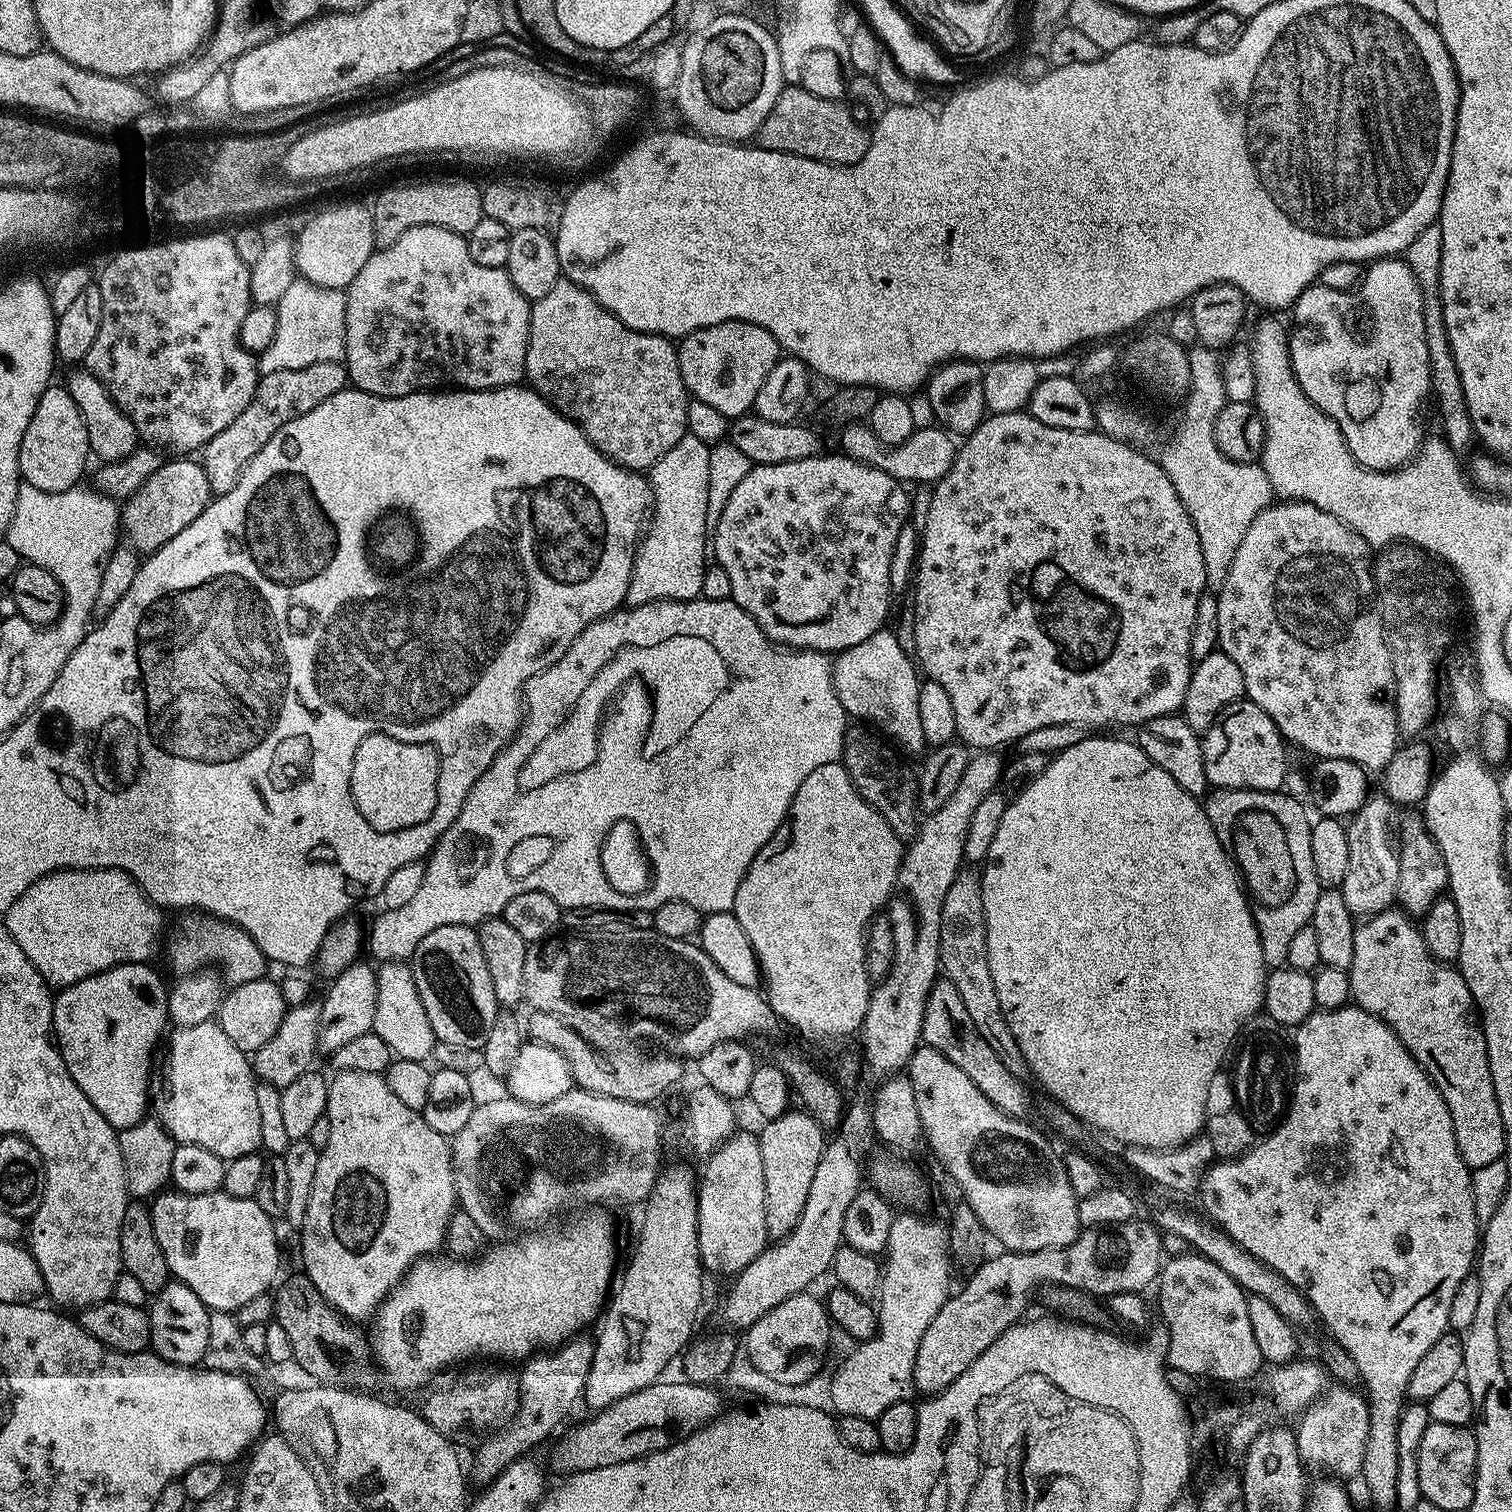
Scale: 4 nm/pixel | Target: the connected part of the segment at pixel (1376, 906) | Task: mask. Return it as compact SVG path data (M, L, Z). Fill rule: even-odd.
M1372 794L1347 821L1350 862L1346 866L1346 878L1340 883L1339 889L1346 898L1346 906L1350 906L1353 917L1367 918L1384 912L1397 903L1400 854L1393 847L1393 829L1392 832L1388 829L1392 824L1392 811L1394 805L1387 796Z

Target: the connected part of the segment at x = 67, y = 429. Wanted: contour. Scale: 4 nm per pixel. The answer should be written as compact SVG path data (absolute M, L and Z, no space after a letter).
M50 386L38 398L38 410L22 434L22 446L18 454L20 475L23 483L38 486L38 490L61 492L77 487L81 483L80 475L90 461L88 431L80 408L70 398L67 387Z

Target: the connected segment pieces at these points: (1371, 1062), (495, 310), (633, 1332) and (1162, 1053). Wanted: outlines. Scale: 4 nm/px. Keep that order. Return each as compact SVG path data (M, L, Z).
M1345 1006L1331 1010L1316 1010L1294 1029L1294 1083L1284 1119L1263 1137L1253 1143L1247 1152L1235 1158L1224 1158L1213 1163L1200 1177L1199 1207L1203 1215L1213 1224L1223 1228L1225 1234L1238 1246L1242 1246L1254 1258L1270 1266L1282 1278L1286 1278L1311 1304L1313 1313L1328 1327L1327 1335L1337 1340L1354 1358L1360 1371L1366 1399L1370 1410L1370 1434L1366 1442L1366 1456L1362 1469L1362 1481L1380 1508L1392 1508L1396 1502L1394 1482L1398 1478L1398 1422L1406 1407L1406 1393L1410 1374L1414 1366L1422 1362L1426 1350L1438 1342L1448 1331L1450 1301L1458 1286L1473 1271L1478 1260L1478 1241L1482 1228L1475 1214L1474 1194L1472 1193L1472 1172L1467 1162L1458 1154L1458 1142L1454 1138L1454 1122L1450 1110L1434 1082L1422 1070L1422 1066L1402 1046L1394 1030L1374 1014L1355 1006Z
M414 226L406 230L406 234L398 238L398 242L385 248L376 248L366 266L362 266L362 270L358 270L358 274L354 274L354 278L348 283L345 302L345 352L342 360L347 367L351 387L359 388L362 392L375 396L405 396L429 390L448 390L453 386L460 390L486 390L511 388L525 379L532 304L514 286L514 282L510 282L507 270L494 266L478 266L478 262L470 258L467 239L459 232L446 230L442 226Z
M686 1165L665 1167L654 1182L648 1199L643 1201L644 1217L640 1220L640 1237L628 1262L624 1277L619 1277L599 1321L600 1333L594 1336L594 1358L590 1374L584 1378L583 1407L599 1410L617 1404L622 1398L657 1383L672 1359L689 1347L696 1328L696 1315L704 1304L706 1273L698 1250L698 1180Z
M1092 734L1092 735L1089 735L1089 736L1088 736L1088 737L1087 737L1087 738L1086 738L1086 739L1084 739L1084 740L1083 740L1083 741L1082 741L1082 742L1078 742L1078 743L1077 743L1077 744L1075 744L1075 745L1074 745L1074 746L1070 746L1070 747L1069 747L1069 748L1067 748L1067 749L1066 749L1066 750L1065 750L1065 751L1064 751L1064 752L1058 752L1058 753L1056 753L1056 755L1055 755L1055 756L1053 756L1053 757L1051 757L1051 759L1049 759L1049 762L1048 762L1048 765L1047 765L1047 766L1046 766L1046 770L1042 770L1042 774L1041 774L1041 775L1040 775L1040 776L1039 776L1039 777L1038 777L1038 778L1034 778L1034 782L1030 782L1030 786L1026 786L1026 787L1025 787L1025 788L1024 788L1024 791L1022 791L1022 792L1017 792L1017 793L1015 793L1015 796L1014 796L1014 799L1013 799L1013 800L1012 800L1012 801L1011 801L1011 803L1009 803L1009 805L1008 805L1008 809L1007 809L1007 810L1006 810L1006 811L1005 811L1005 812L1004 812L1004 813L1003 813L1003 814L1002 814L1002 823L1003 823L1003 824L1004 824L1004 836L999 836L999 835L998 835L998 834L994 834L994 842L993 842L993 843L992 843L992 844L991 844L991 846L990 846L990 854L994 854L994 856L1000 856L1000 858L990 858L990 857L988 857L988 856L987 856L987 857L986 857L986 859L984 859L984 861L982 861L982 868L984 868L984 873L982 873L982 874L981 874L981 873L979 873L979 876L978 876L978 879L979 879L979 881L980 881L980 889L981 889L981 890L982 890L982 906L983 906L983 907L984 907L984 917L985 917L985 918L986 918L986 946L998 946L998 948L990 948L990 950L1000 950L1000 952L1002 952L1002 954L1004 954L1004 956L1008 956L1008 958L1010 958L1010 968L1008 968L1008 982L1010 982L1010 988L1004 988L1004 992L1006 992L1006 996L1002 996L1002 998L998 998L998 1000L1006 1000L1006 1002L1004 1002L1004 1005L1003 1005L1003 1006L1002 1006L1002 1014L1003 1014L1003 1015L1004 1015L1004 1017L1005 1017L1005 1018L1006 1018L1006 1022L1007 1022L1007 1023L1008 1023L1008 1025L1009 1025L1009 1026L1010 1026L1010 1030L1011 1030L1011 1031L1012 1031L1012 1033L1013 1033L1013 1034L1014 1034L1014 1038L1015 1038L1015 1039L1016 1039L1016 1041L1017 1041L1017 1042L1018 1042L1018 1046L1019 1046L1019 1047L1020 1047L1020 1049L1021 1049L1021 1050L1022 1050L1022 1054L1023 1054L1023 1055L1024 1055L1024 1057L1025 1057L1025 1058L1026 1058L1026 1062L1027 1062L1027 1063L1028 1063L1028 1070L1029 1070L1029 1073L1031 1073L1031 1075L1032 1075L1032 1076L1033 1076L1033 1077L1034 1077L1034 1076L1035 1076L1035 1075L1036 1075L1036 1080L1037 1080L1037 1082L1038 1082L1038 1083L1040 1083L1040 1084L1041 1084L1041 1086L1042 1086L1042 1087L1044 1087L1044 1088L1045 1088L1045 1090L1046 1090L1046 1091L1048 1091L1048 1092L1049 1092L1049 1094L1047 1094L1047 1095L1048 1095L1048 1096L1049 1096L1049 1097L1051 1097L1051 1099L1052 1099L1052 1100L1053 1100L1053 1101L1055 1101L1055 1103L1058 1103L1058 1104L1060 1104L1060 1105L1061 1105L1061 1107L1063 1107L1063 1108L1065 1108L1065 1109L1066 1109L1066 1110L1068 1110L1068 1111L1069 1111L1069 1112L1070 1112L1070 1114L1074 1114L1074 1115L1076 1115L1076 1116L1077 1116L1077 1118L1078 1118L1078 1119L1080 1119L1080 1120L1082 1120L1082 1121L1083 1121L1083 1122L1084 1122L1084 1124L1085 1124L1085 1125L1087 1125L1087 1127L1088 1127L1088 1128L1089 1128L1089 1129L1092 1129L1092 1128L1097 1128L1097 1130L1098 1130L1098 1131L1100 1131L1100 1132L1105 1132L1105 1134L1106 1134L1106 1135L1108 1135L1108 1136L1113 1136L1113 1138L1114 1138L1114 1139L1116 1139L1116 1140L1121 1140L1121 1142L1122 1142L1122 1143L1121 1143L1121 1145L1124 1145L1124 1146L1131 1146L1131 1147L1133 1147L1133 1148L1154 1148L1154 1149L1157 1149L1157 1150L1175 1150L1175 1149L1177 1149L1177 1148L1179 1148L1179 1147L1180 1147L1180 1145L1182 1145L1182 1144L1186 1144L1186 1143L1188 1143L1188 1141L1189 1141L1189 1140L1192 1140L1192 1139L1194 1139L1194 1137L1196 1137L1196 1136L1199 1136L1199 1135L1201 1135L1201 1132L1202 1132L1202 1129L1203 1129L1203 1128L1204 1128L1204 1127L1205 1127L1205 1124L1206 1124L1206 1116L1205 1116L1205 1120L1204 1120L1204 1111L1206 1111L1206 1110L1207 1110L1207 1108L1208 1108L1208 1091L1210 1091L1210 1090L1211 1090L1211 1088L1212 1088L1212 1079L1214 1079L1214 1078L1215 1078L1215 1076L1216 1076L1216 1071L1218 1071L1218 1070L1219 1070L1219 1068L1220 1068L1220 1063L1222 1063L1222 1062L1223 1062L1223 1060L1224 1060L1224 1055L1226 1055L1226 1054L1227 1054L1227 1052L1228 1052L1228 1051L1230 1051L1230 1050L1231 1050L1231 1048L1232 1048L1232 1043L1234 1043L1234 1044L1233 1044L1233 1048L1234 1048L1234 1045L1235 1045L1235 1044L1236 1044L1236 1043L1237 1043L1237 1040L1236 1040L1236 1035L1238 1035L1238 1034L1239 1034L1239 1032L1240 1032L1240 1027L1242 1027L1242 1026L1243 1026L1243 1024L1244 1024L1244 1023L1246 1023L1246 1022L1247 1022L1247 1020L1248 1020L1248 1019L1250 1019L1250 1018L1251 1018L1251 1016L1252 1016L1252 1015L1254 1015L1254 1014L1255 1014L1255 1012L1257 1012L1257 1013L1259 1013L1259 1012L1260 1012L1260 1011L1261 1011L1261 1008L1262 1008L1262 1005L1263 1005L1263 1002L1264 1002L1264 977L1265 977L1265 975L1266 975L1266 965L1265 965L1265 962L1264 962L1264 959L1263 959L1263 958L1262 958L1262 946L1261 946L1261 945L1260 945L1260 939L1259 939L1259 938L1258 938L1258 930L1257 930L1257 929L1256 929L1256 923L1255 923L1255 922L1254 922L1254 918L1253 918L1253 917L1252 917L1252 905L1251 905L1251 903L1250 903L1250 900L1249 900L1249 897L1248 897L1248 896L1247 896L1247 895L1246 895L1246 889L1245 889L1245 887L1244 887L1244 885L1243 885L1243 883L1242 883L1242 880L1241 880L1241 877L1240 877L1240 876L1239 876L1239 875L1238 875L1238 872L1237 872L1237 869L1236 869L1236 868L1235 868L1235 867L1234 867L1234 864L1233 864L1233 861L1232 861L1232 860L1231 860L1231 859L1230 859L1230 856L1229 856L1229 853L1228 853L1228 852L1227 852L1227 851L1226 851L1226 849L1225 849L1225 848L1224 848L1224 847L1223 847L1223 846L1222 846L1222 845L1220 845L1220 839L1219 839L1219 838L1218 838L1218 834L1214 834L1214 830L1213 830L1213 829L1212 829L1212 823L1211 823L1211 822L1210 822L1210 818L1206 818L1206 814L1205 814L1205 813L1204 813L1204 805L1203 805L1203 803L1201 803L1201 801L1200 801L1200 800L1199 800L1199 799L1197 799L1197 797L1195 797L1195 796L1192 796L1192 795L1190 795L1190 794L1189 794L1189 792L1187 792L1187 791L1186 791L1186 790L1182 790L1182 786L1178 786L1178 782L1174 782L1174 778L1170 778L1170 774L1166 774L1166 770L1162 770L1162 766L1158 766L1158 765L1157 765L1157 764L1155 764L1155 763L1154 763L1154 762L1150 762L1150 758L1146 758L1146 754L1145 754L1145 753L1144 753L1144 752L1143 752L1143 750L1142 750L1142 749L1141 749L1141 748L1140 748L1140 745L1139 745L1139 744L1137 744L1137 743L1135 743L1135 742L1133 742L1133 741L1132 741L1132 740L1131 740L1131 739L1128 739L1128 740L1111 740L1111 738L1110 738L1110 737L1108 737L1108 734Z

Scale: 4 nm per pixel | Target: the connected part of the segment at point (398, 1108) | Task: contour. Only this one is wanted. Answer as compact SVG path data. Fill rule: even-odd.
M350 1070L349 1072L336 1072L333 1077L328 1080L328 1111L326 1113L330 1122L330 1138L327 1140L326 1146L320 1149L318 1170L314 1170L314 1186L310 1190L310 1202L306 1205L306 1218L298 1228L300 1256L304 1259L302 1272L303 1275L310 1278L314 1290L318 1290L318 1294L322 1294L324 1301L334 1311L339 1312L345 1320L349 1322L371 1321L376 1315L377 1308L386 1299L388 1293L400 1283L408 1269L417 1260L431 1257L445 1247L444 1235L452 1213L458 1208L454 1174L452 1173L452 1145L449 1137L438 1134L438 1130L433 1130L429 1126L423 1114L410 1110L410 1106L406 1106L394 1095L394 1090L390 1090L390 1086L381 1073Z

